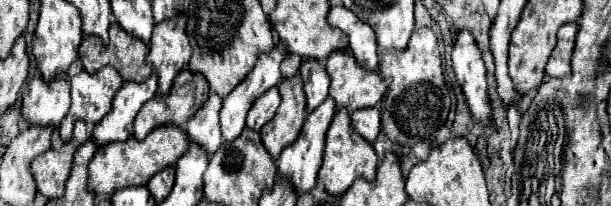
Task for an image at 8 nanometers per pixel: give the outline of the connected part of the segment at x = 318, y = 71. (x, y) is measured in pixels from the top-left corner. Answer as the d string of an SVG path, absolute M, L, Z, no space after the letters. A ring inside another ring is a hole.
M310 58L310 60L302 60L298 68L298 76L302 76L304 82L304 94L308 100L306 110L312 112L328 96L328 72L318 60Z

